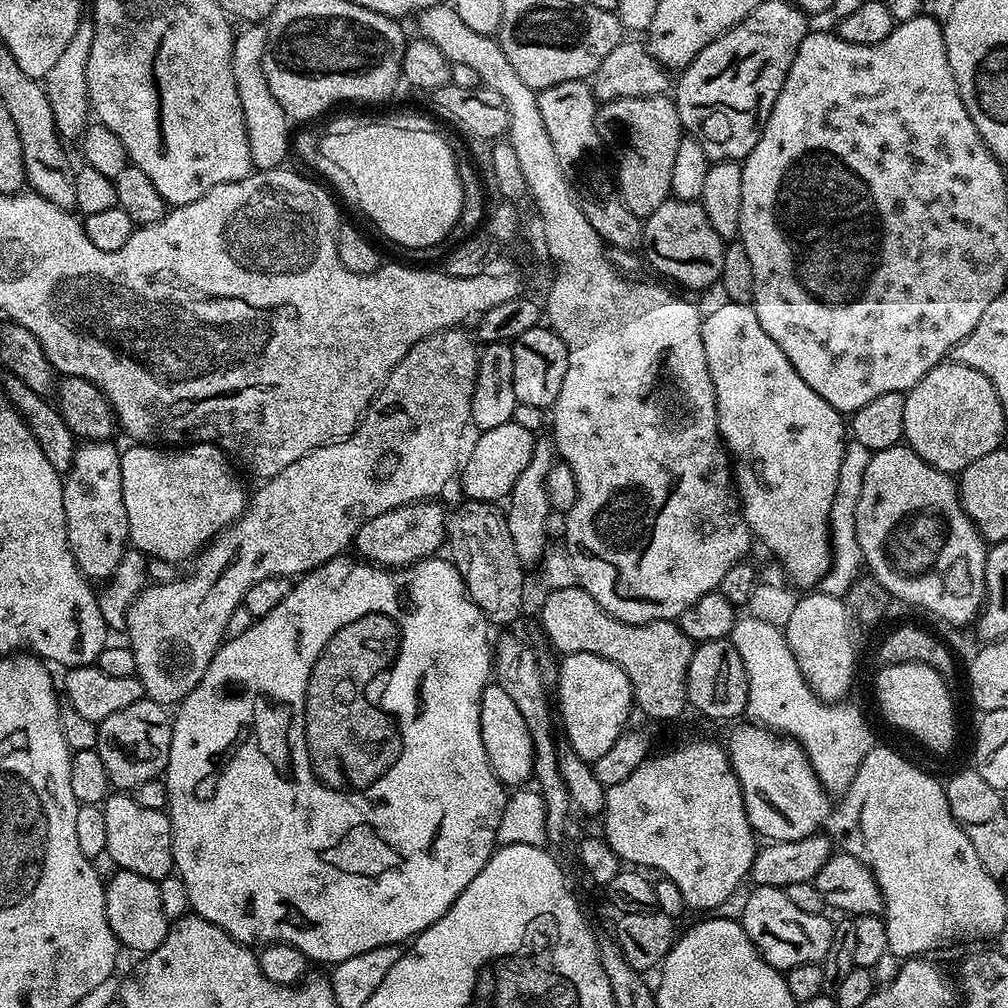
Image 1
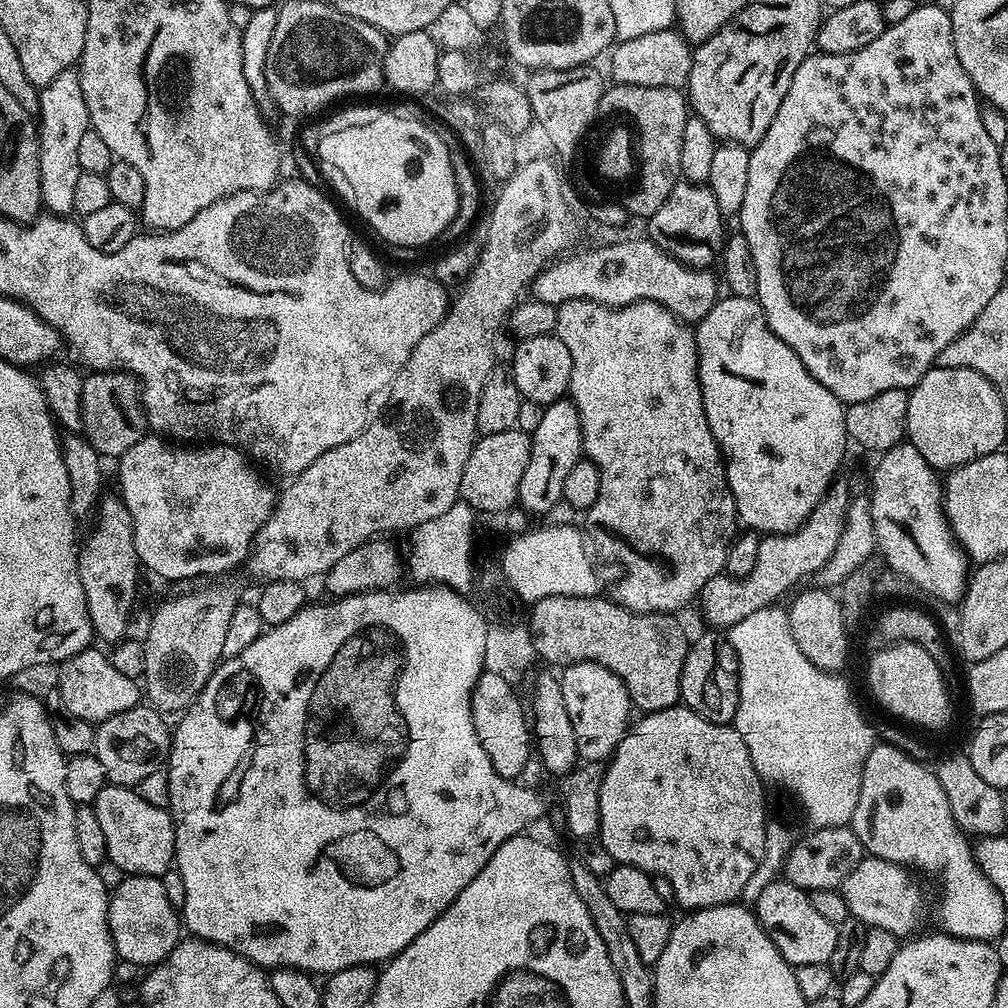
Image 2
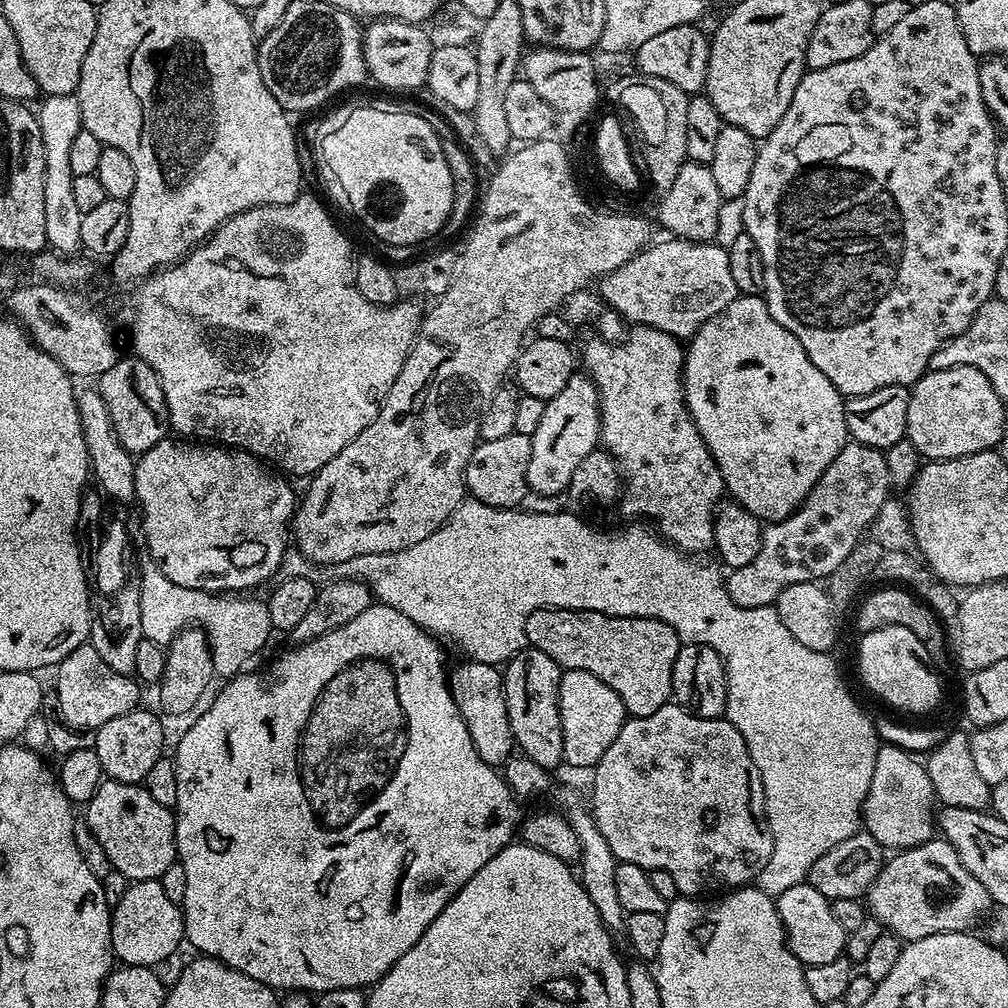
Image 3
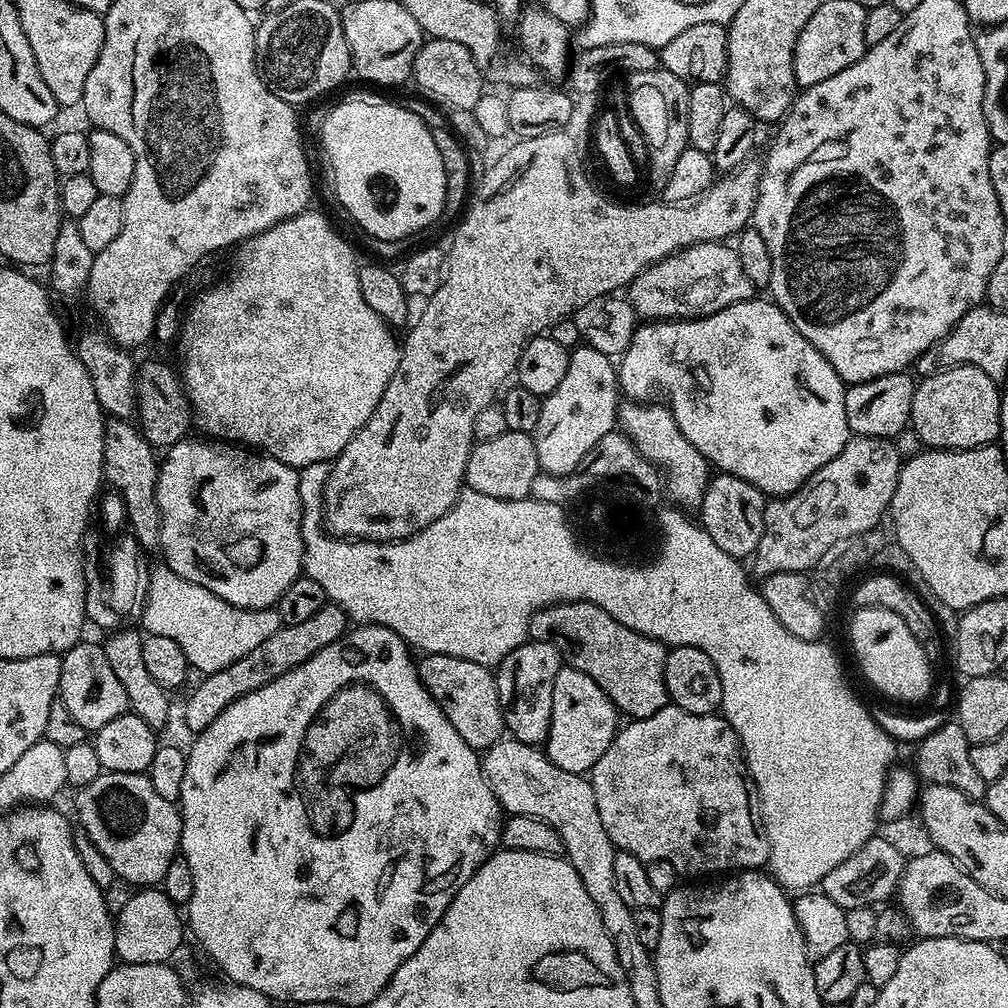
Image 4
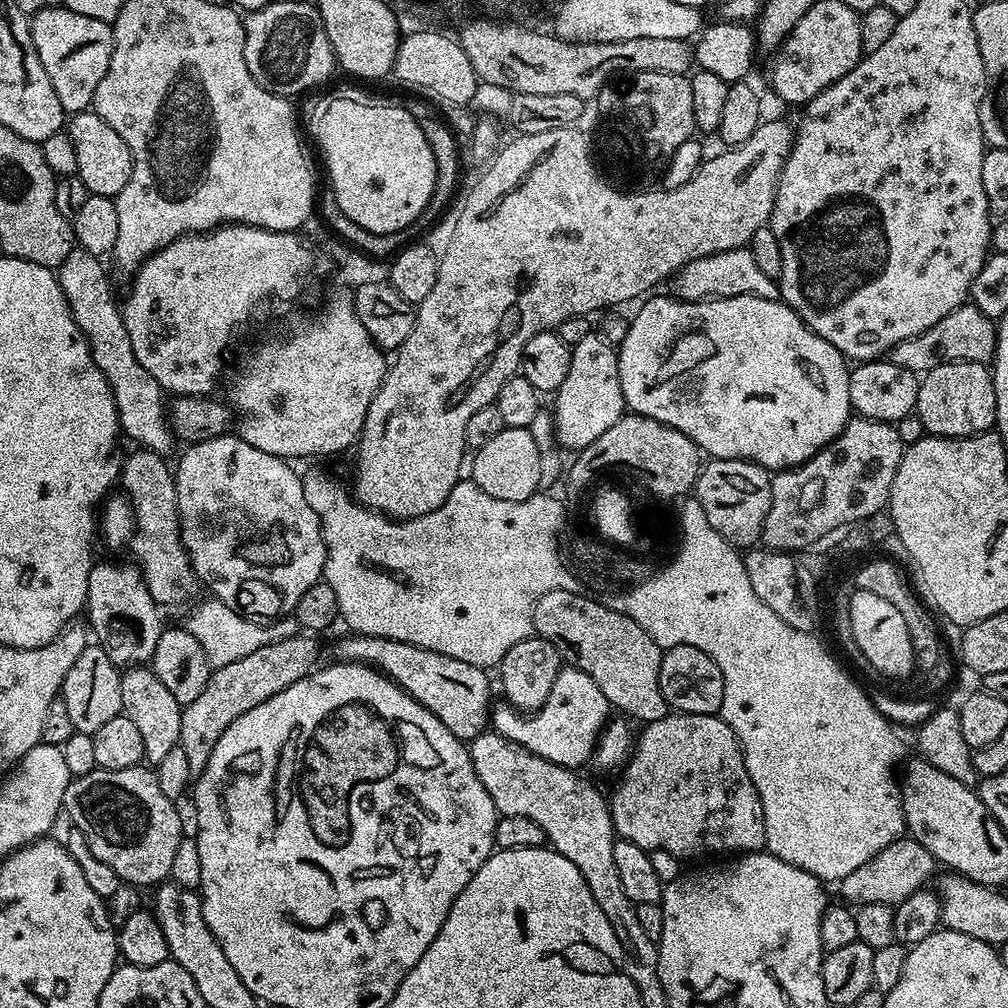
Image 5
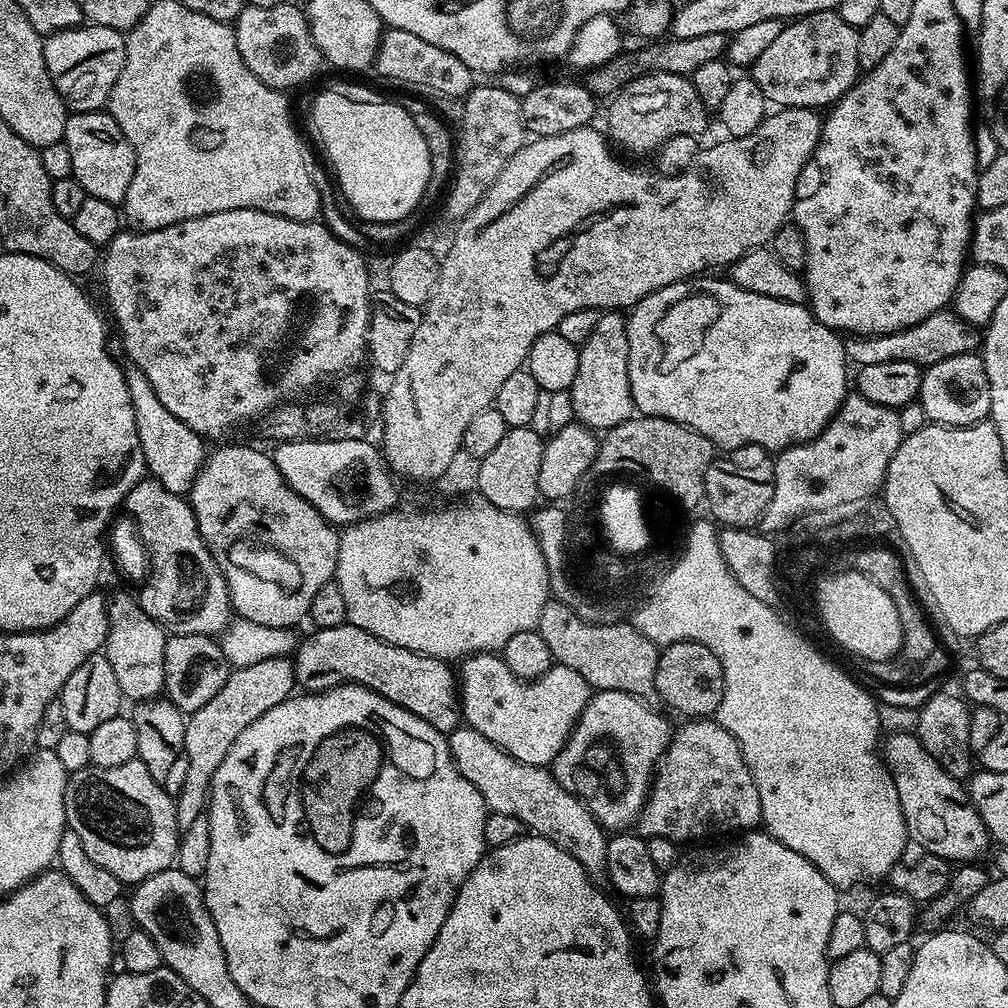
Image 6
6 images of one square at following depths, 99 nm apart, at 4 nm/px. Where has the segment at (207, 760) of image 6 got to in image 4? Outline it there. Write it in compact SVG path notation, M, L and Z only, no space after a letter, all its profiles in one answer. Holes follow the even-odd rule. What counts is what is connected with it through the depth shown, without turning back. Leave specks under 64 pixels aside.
M328 602L322 610L318 610L318 614L306 618L306 622L281 626L276 633L271 634L270 638L255 647L245 657L226 666L225 669L218 670L217 673L205 675L200 680L201 684L189 694L188 701L184 704L185 726L192 731L192 734L206 730L206 726L210 726L210 722L214 722L214 718L218 718L218 714L222 714L222 710L230 706L230 702L266 686L266 682L270 682L274 676L281 676L294 670L294 666L306 662L311 656L318 654L318 650L340 639L349 624L350 621L344 615L344 611L336 604Z

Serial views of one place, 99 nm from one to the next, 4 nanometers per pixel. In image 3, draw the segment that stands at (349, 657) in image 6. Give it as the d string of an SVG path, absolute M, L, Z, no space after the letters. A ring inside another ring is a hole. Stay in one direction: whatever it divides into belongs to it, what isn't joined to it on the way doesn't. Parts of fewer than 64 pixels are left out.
M477 660L463 662L450 672L452 697L466 722L466 730L470 730L470 738L474 742L474 750L482 758L482 762L493 766L508 763L514 752L514 741L510 730L510 718L506 714L506 698L504 697L504 678L501 669L495 664L483 664Z

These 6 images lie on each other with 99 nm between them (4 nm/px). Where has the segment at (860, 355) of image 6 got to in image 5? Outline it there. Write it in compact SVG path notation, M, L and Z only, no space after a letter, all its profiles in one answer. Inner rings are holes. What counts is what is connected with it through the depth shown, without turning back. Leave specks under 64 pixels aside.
M965 302L946 314L942 322L934 322L930 330L898 342L898 346L892 348L890 359L917 374L934 370L939 364L954 364L958 360L988 366L996 359L996 325L995 319L988 317L973 303Z

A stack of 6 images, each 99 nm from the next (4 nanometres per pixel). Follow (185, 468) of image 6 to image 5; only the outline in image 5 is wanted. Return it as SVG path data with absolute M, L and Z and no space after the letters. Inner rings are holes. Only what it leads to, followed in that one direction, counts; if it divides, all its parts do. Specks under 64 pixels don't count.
M79 246L73 247L71 254L62 262L58 270L58 279L62 294L74 314L76 325L82 330L90 346L90 354L102 370L110 390L114 394L114 406L118 410L120 431L133 440L133 445L150 452L168 454L174 443L172 425L169 421L169 409L166 407L164 389L150 378L150 373L142 367L142 362L134 355L134 346L130 346L130 334L126 334L126 322L118 296L112 293L112 284L104 273L105 261L90 254Z

